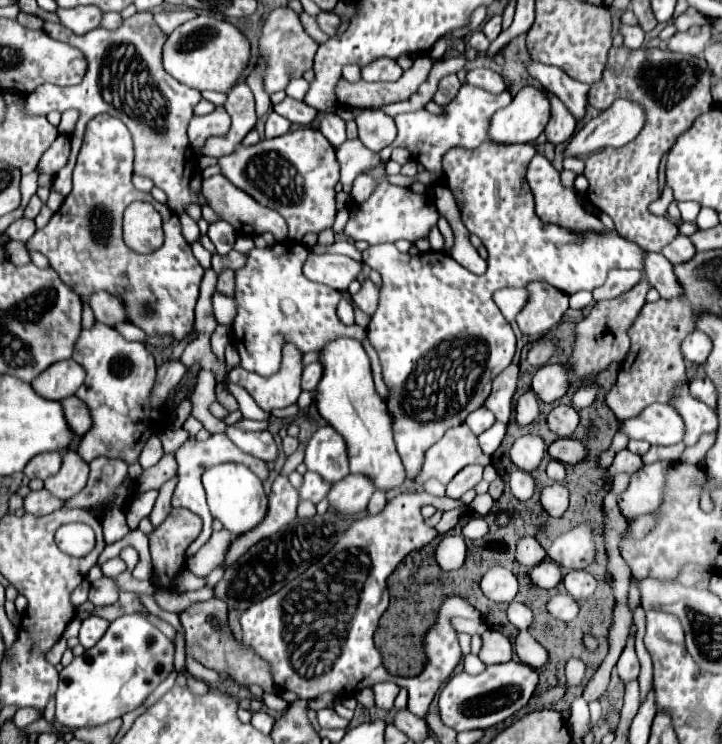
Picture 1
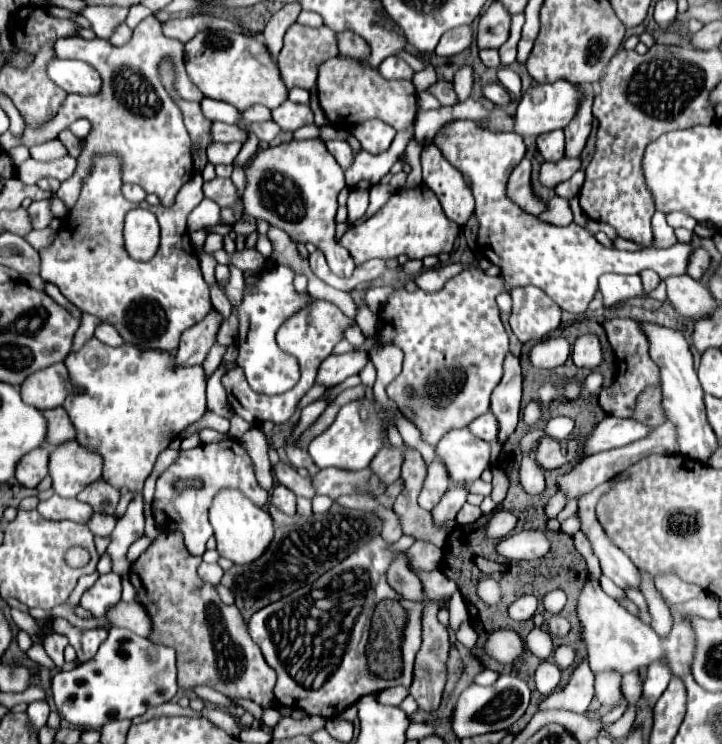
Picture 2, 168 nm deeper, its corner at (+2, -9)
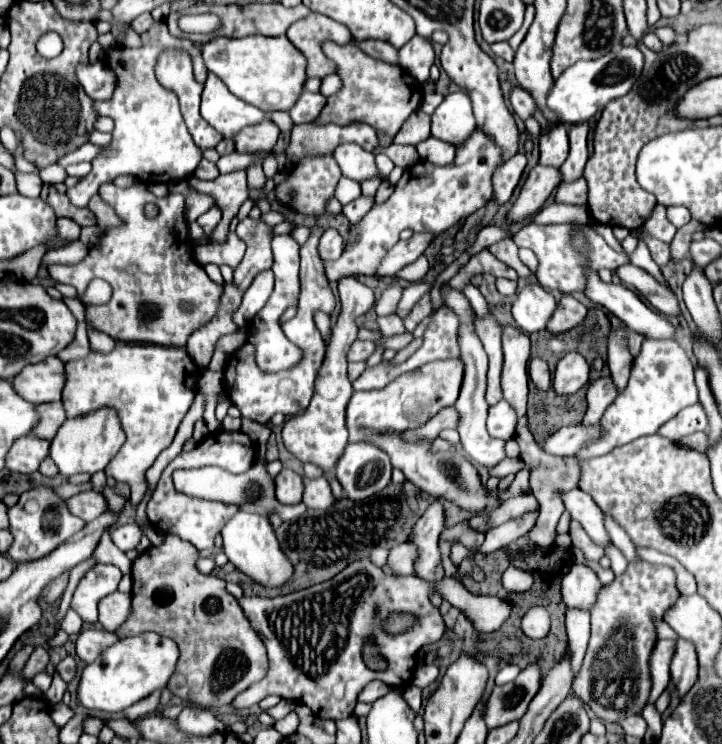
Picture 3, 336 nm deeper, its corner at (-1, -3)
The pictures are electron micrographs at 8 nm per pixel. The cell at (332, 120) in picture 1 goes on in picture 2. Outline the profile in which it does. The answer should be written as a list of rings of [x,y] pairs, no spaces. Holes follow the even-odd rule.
[[[327,140],[325,146],[335,156],[335,160],[341,164],[341,168],[347,168],[351,164],[353,154],[351,154],[351,146],[345,140]]]

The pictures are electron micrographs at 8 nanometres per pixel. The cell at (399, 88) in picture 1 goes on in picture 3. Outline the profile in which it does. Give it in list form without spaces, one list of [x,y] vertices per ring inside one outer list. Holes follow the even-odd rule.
[[[326,40],[322,44],[322,50],[328,58],[332,58],[338,66],[338,76],[344,82],[344,88],[330,96],[326,106],[322,108],[320,116],[316,118],[316,124],[338,124],[348,126],[354,122],[368,124],[376,128],[378,132],[384,132],[388,136],[396,136],[400,126],[406,122],[406,118],[420,106],[422,102],[422,86],[408,76],[400,66],[386,64],[382,60],[374,60],[372,56],[364,54],[360,48],[356,48],[354,42],[348,42],[344,46]]]

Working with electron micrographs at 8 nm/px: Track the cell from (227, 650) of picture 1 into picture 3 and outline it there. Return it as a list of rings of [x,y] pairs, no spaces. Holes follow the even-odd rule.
[[[168,534],[162,546],[152,546],[150,550],[141,553],[131,567],[134,583],[130,616],[120,628],[116,628],[116,636],[126,638],[152,630],[172,638],[180,648],[180,658],[176,662],[176,670],[168,682],[168,688],[182,700],[188,700],[200,708],[214,710],[218,706],[230,704],[236,698],[236,694],[240,694],[260,676],[264,676],[268,664],[264,644],[258,640],[256,632],[248,624],[238,600],[232,594],[228,594],[226,582],[212,574],[200,574],[194,566],[196,560],[198,550],[174,534]]]

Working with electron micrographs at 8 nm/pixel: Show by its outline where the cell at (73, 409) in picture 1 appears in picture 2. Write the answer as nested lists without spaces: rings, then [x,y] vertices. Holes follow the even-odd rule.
[[[63,408],[45,410],[43,414],[49,422],[49,448],[55,448],[69,440],[75,440],[75,428]]]

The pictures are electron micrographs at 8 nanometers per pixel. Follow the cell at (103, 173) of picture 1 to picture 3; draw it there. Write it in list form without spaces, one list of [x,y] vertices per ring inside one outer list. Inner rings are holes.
[[[112,182],[102,184],[98,192],[116,212],[118,216],[126,222],[120,228],[112,228],[104,234],[100,250],[92,250],[82,262],[76,266],[64,266],[64,264],[54,264],[48,268],[48,274],[62,284],[70,284],[76,288],[78,296],[86,292],[86,286],[94,278],[102,278],[112,286],[112,298],[110,302],[96,306],[90,304],[86,306],[86,320],[90,322],[92,328],[108,334],[116,342],[136,342],[136,344],[158,344],[158,346],[186,346],[188,336],[200,326],[204,326],[212,316],[216,314],[220,306],[220,298],[224,292],[222,284],[216,284],[208,278],[208,274],[194,262],[194,256],[190,254],[190,236],[188,236],[188,224],[184,220],[184,200],[182,194],[168,194],[164,198],[154,196],[146,184],[136,182],[134,186],[128,188],[118,188]],[[148,202],[154,202],[160,208],[160,214],[156,218],[146,218],[144,216],[144,206]],[[182,302],[192,302],[194,310],[184,312],[180,308]]]

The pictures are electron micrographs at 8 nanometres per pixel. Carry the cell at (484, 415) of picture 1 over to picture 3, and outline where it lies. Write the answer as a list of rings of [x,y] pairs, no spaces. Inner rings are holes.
[[[500,400],[498,404],[490,406],[490,414],[488,414],[488,432],[494,438],[500,440],[510,440],[516,432],[516,410],[510,406],[510,402]]]

